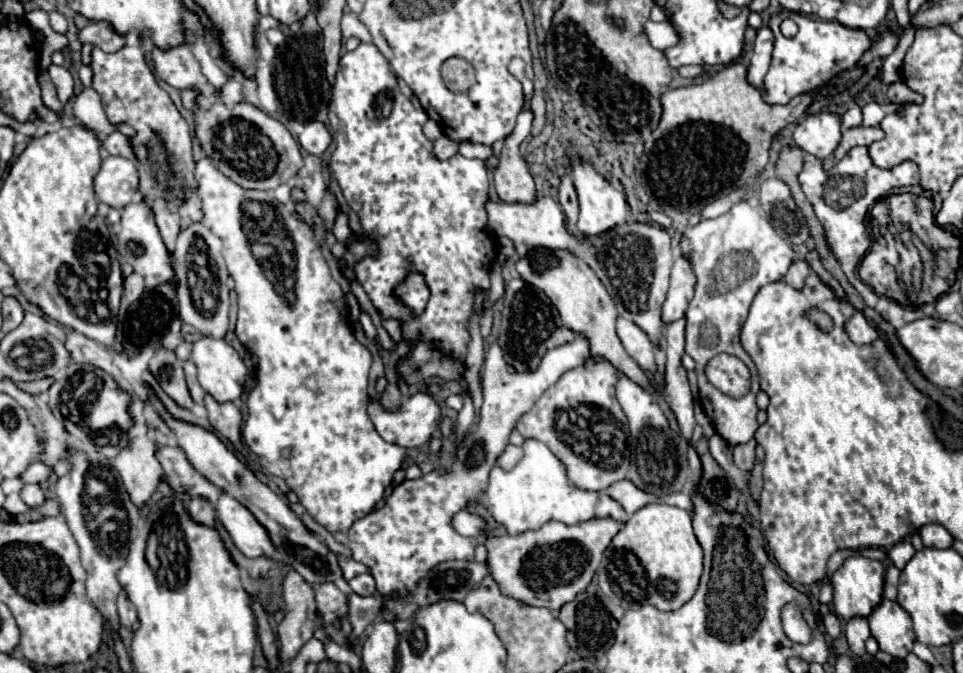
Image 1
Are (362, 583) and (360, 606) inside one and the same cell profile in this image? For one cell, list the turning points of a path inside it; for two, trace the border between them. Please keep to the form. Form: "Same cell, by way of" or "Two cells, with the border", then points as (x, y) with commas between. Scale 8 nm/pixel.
Two cells, with the border (353, 592), (357, 593), (359, 596), (362, 597), (377, 595)

